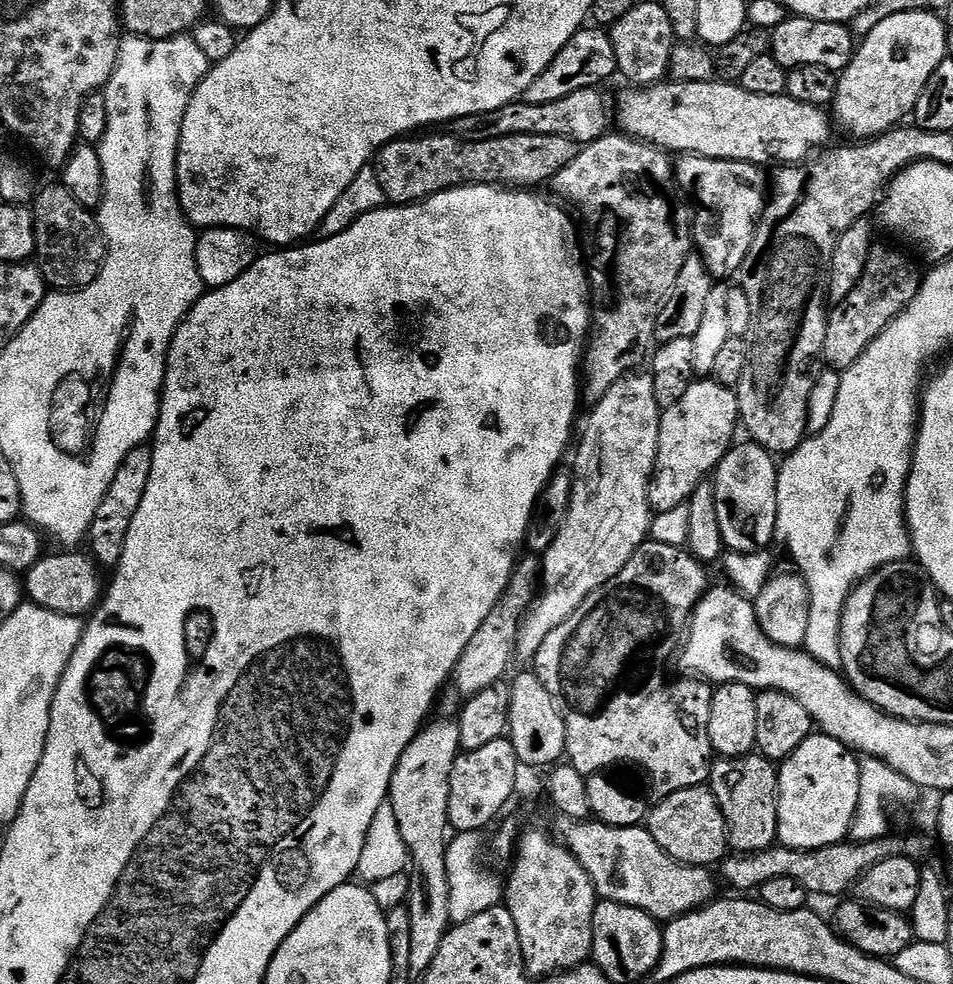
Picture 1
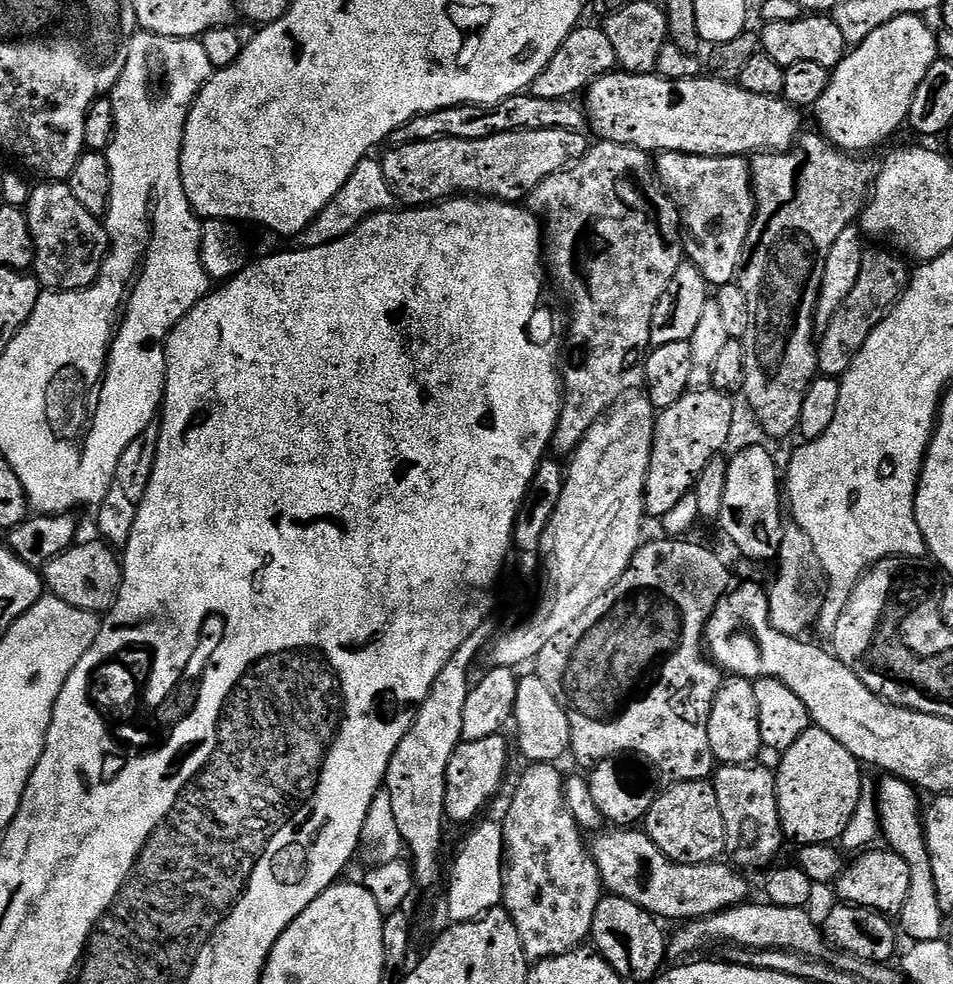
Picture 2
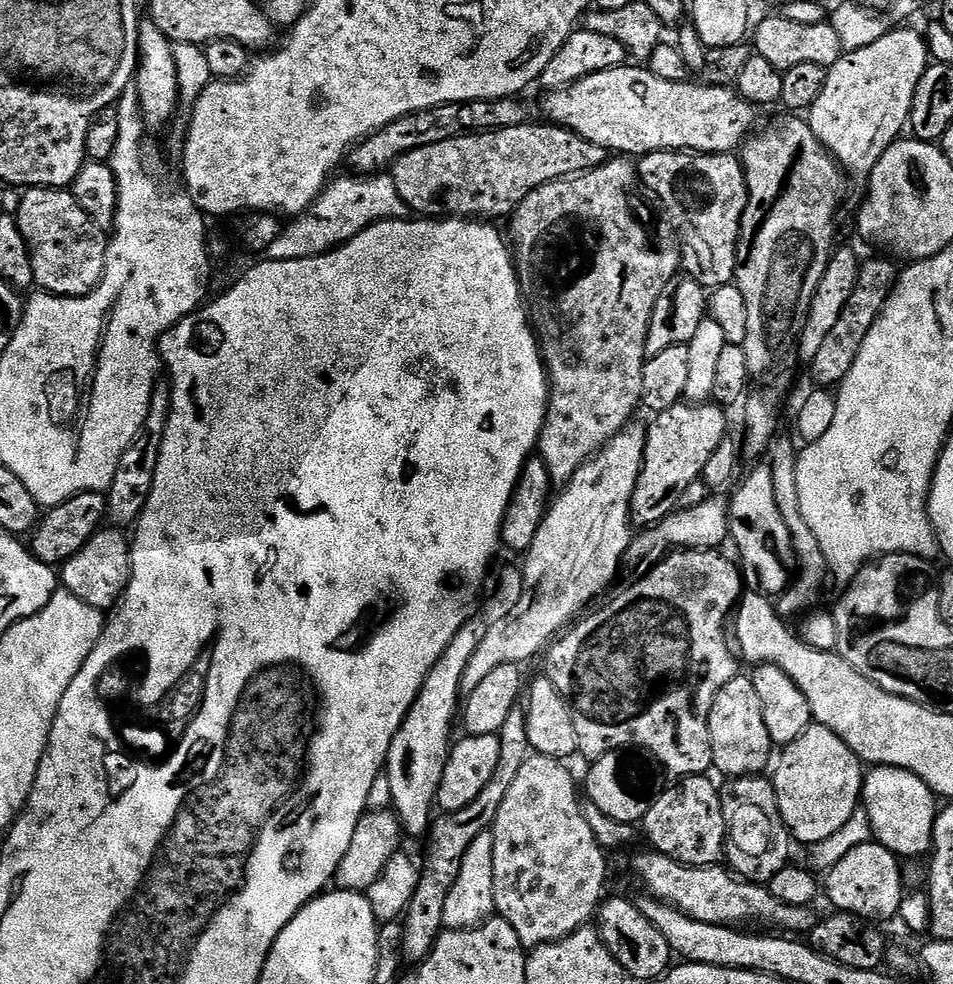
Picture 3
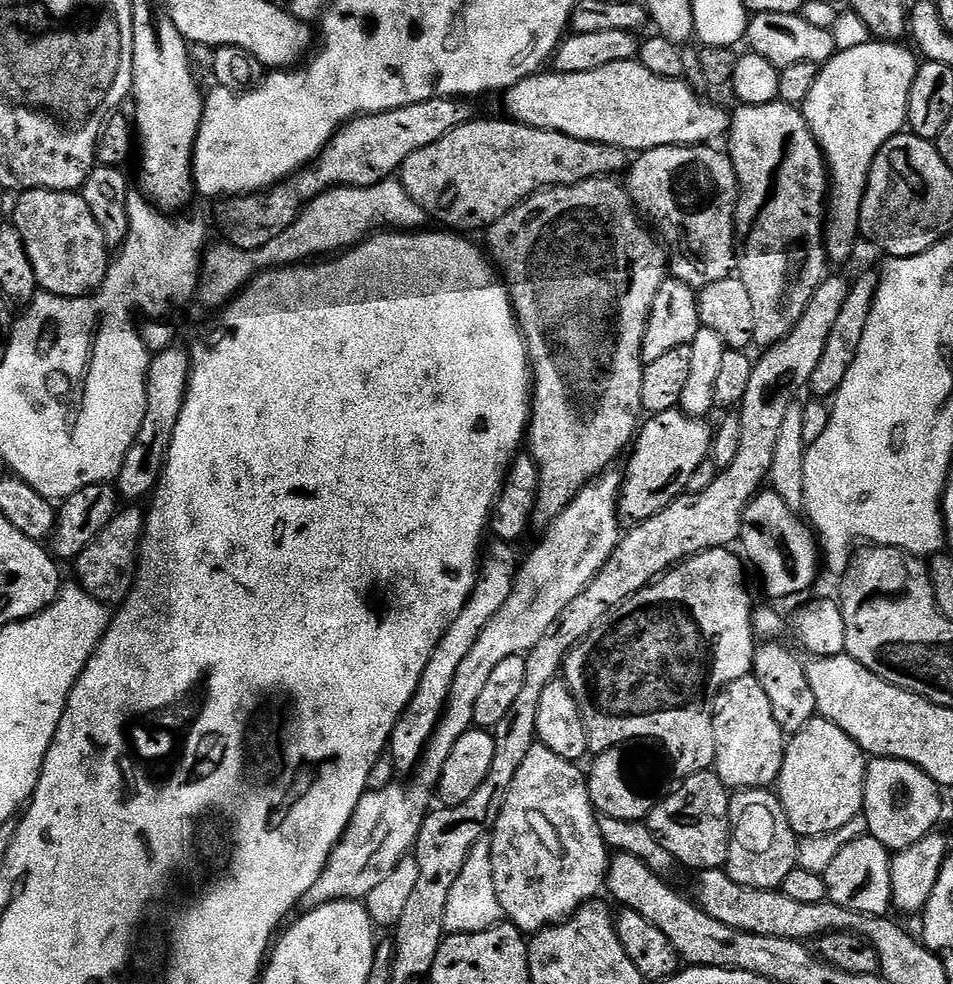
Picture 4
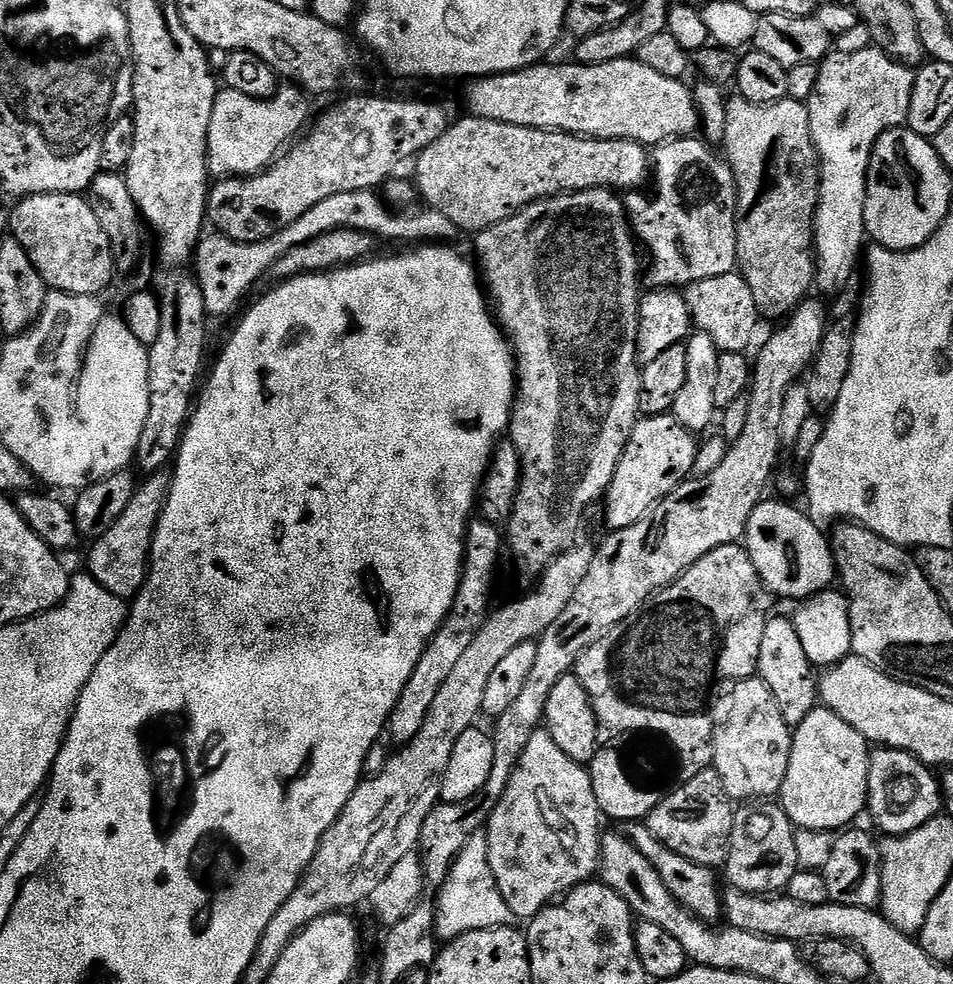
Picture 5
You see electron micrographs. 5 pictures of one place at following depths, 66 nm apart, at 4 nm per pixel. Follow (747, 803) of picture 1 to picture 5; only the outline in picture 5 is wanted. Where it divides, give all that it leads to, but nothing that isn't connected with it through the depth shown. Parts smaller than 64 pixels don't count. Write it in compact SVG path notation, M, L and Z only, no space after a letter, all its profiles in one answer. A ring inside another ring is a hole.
M752 802L741 807L736 813L736 821L732 827L732 841L728 847L727 867L733 868L731 887L743 888L753 894L776 894L787 889L790 878L800 868L796 833L797 829L779 803Z

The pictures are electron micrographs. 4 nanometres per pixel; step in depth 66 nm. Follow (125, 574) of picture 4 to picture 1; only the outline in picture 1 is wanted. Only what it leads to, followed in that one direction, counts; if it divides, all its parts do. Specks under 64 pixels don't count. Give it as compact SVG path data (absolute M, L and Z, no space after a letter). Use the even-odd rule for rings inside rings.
M60 550L57 556L45 554L40 557L36 565L26 573L26 596L37 608L50 608L55 612L70 614L71 616L87 617L99 605L102 593L105 591L105 581L100 581L101 569L91 555L76 552L80 550Z

